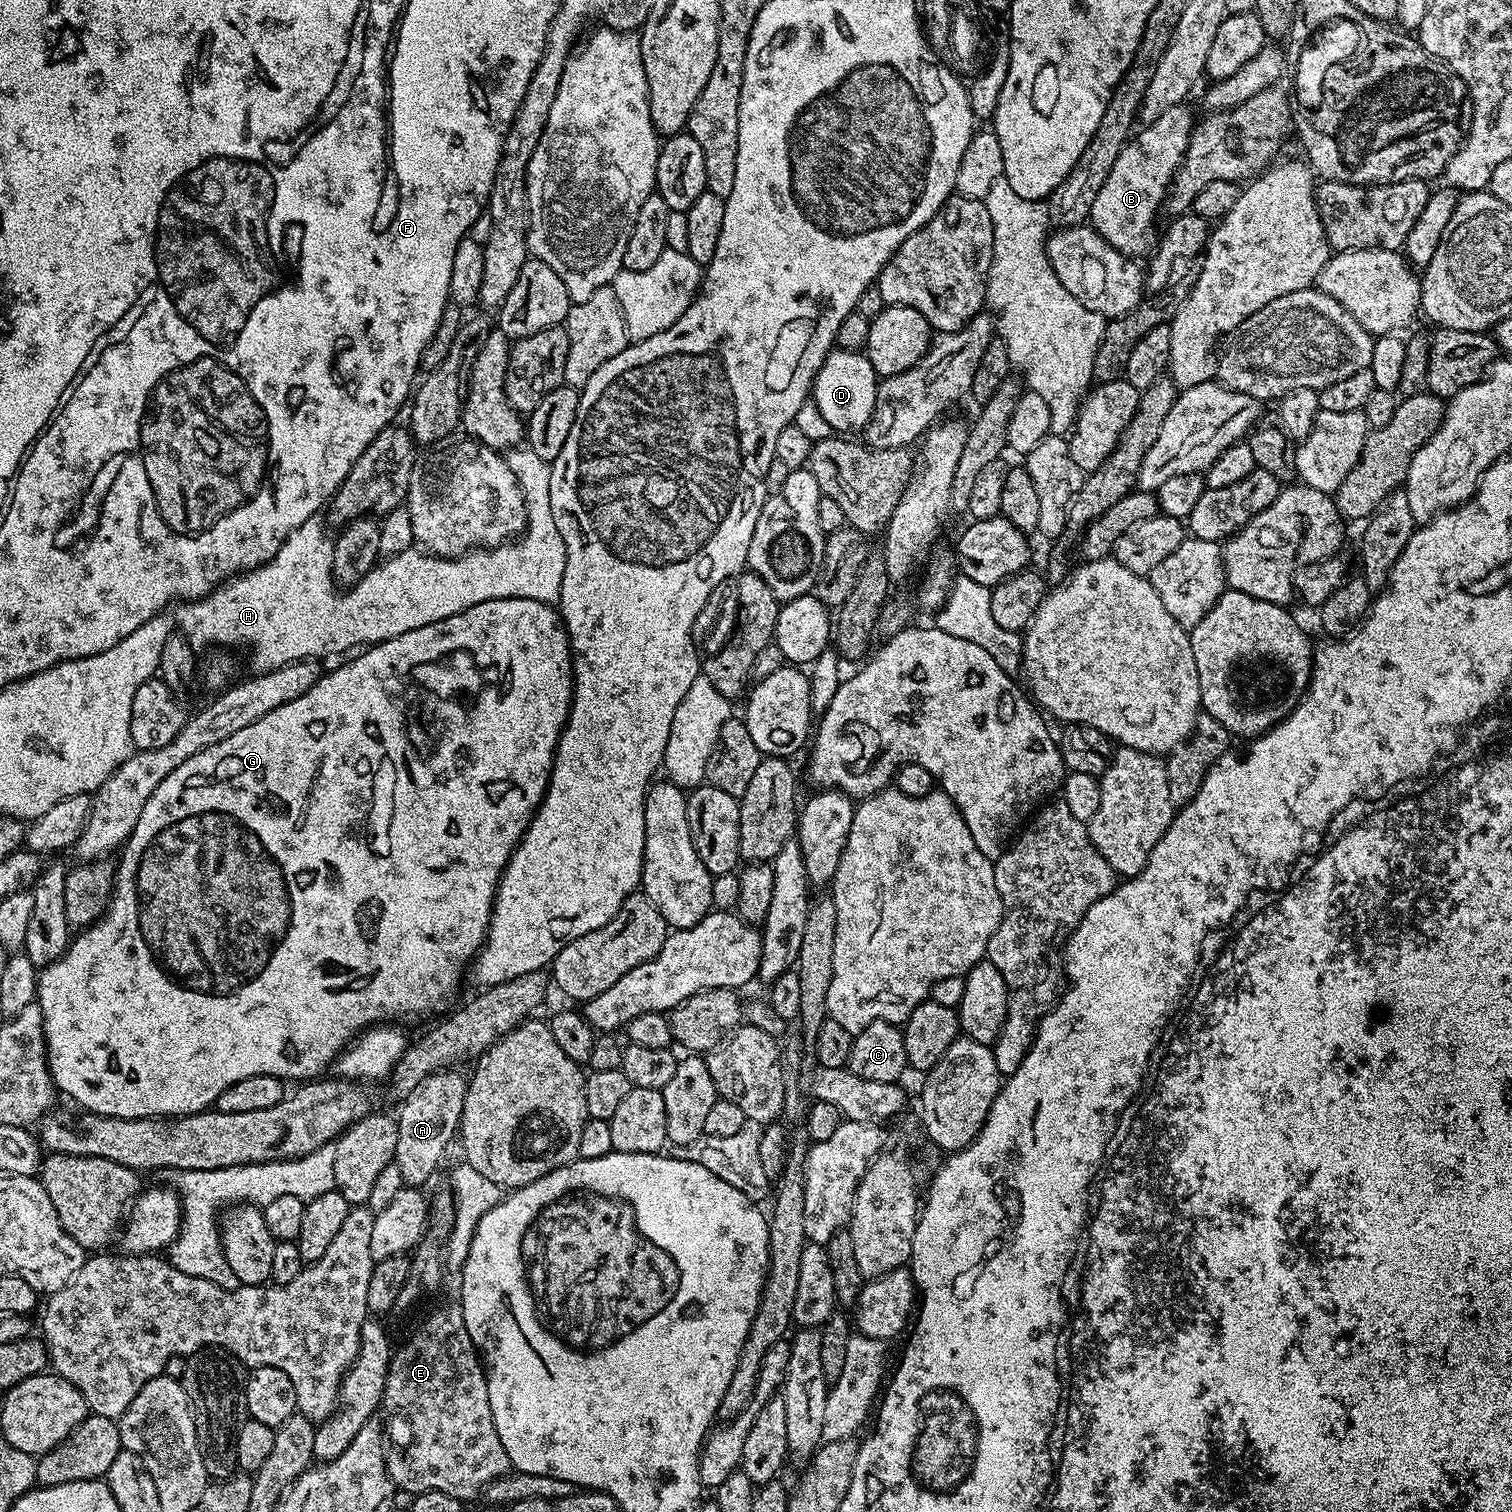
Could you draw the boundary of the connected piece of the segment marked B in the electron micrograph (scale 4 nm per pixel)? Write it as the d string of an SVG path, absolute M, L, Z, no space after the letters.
M1177 106L1168 108L1161 116L1155 120L1147 121L1143 125L1144 129L1140 133L1129 139L1124 145L1124 149L1118 154L1106 182L1098 190L1098 194L1092 203L1090 213L1090 226L1103 240L1114 250L1132 258L1144 248L1144 243L1148 240L1148 235L1152 232L1152 223L1156 220L1156 211L1162 208L1166 200L1166 193L1179 169L1180 163L1184 161L1184 155L1188 149L1188 140L1192 136L1194 119L1187 112L1187 107Z

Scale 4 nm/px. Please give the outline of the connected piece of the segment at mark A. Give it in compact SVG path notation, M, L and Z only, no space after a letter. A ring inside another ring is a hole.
M448 1075L427 1076L420 1083L423 1092L409 1091L401 1103L400 1114L396 1116L398 1141L395 1147L393 1163L398 1166L405 1187L423 1187L438 1166L451 1138L459 1129L464 1088ZM444 1093L445 1096L435 1096Z

